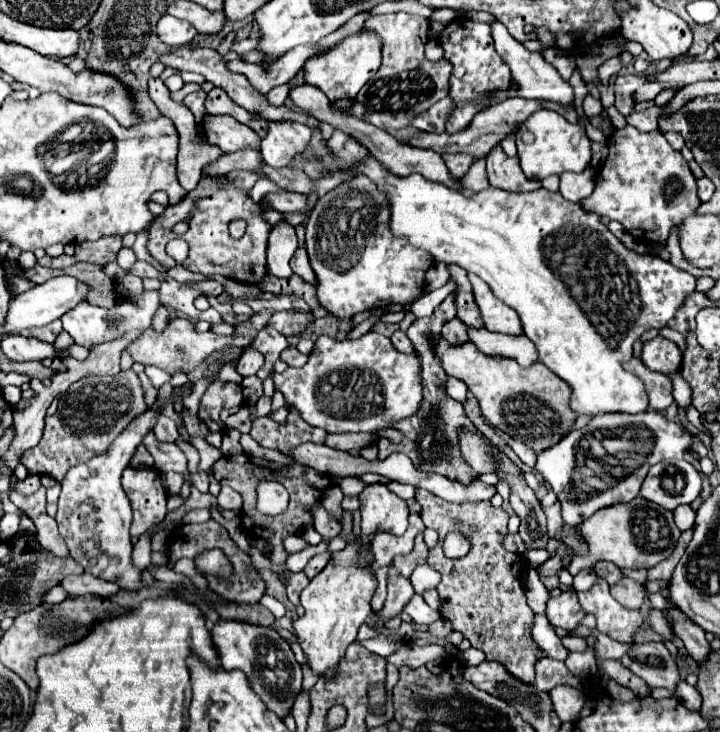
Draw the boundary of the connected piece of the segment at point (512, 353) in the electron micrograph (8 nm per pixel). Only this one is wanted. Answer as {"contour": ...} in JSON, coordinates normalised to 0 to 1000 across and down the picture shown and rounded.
{"contour":[[[650,445],[650,459],[653,467],[669,481],[681,486],[700,486],[700,489],[714,489],[722,500],[736,500],[747,492],[744,475],[739,467],[722,456],[692,456],[692,454],[678,454],[675,448],[658,448]]]}

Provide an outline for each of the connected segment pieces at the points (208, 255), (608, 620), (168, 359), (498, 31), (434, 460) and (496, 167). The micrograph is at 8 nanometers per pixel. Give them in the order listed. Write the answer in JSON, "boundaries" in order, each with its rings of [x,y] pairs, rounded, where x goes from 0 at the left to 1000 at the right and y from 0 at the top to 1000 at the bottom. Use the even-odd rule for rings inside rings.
{"boundaries":[[[[281,238],[272,260],[261,262],[256,268],[256,273],[250,273],[247,279],[231,281],[228,292],[211,301],[211,306],[206,311],[206,336],[203,336],[208,350],[217,352],[228,366],[239,366],[244,361],[242,352],[236,352],[231,347],[231,333],[233,333],[233,328],[242,325],[239,309],[253,303],[261,295],[261,290],[267,290],[267,284],[269,284],[269,292],[264,301],[264,314],[253,322],[264,336],[261,352],[256,355],[256,366],[264,372],[283,374],[283,377],[306,374],[306,377],[328,383],[328,385],[342,385],[342,388],[358,391],[372,374],[369,339],[372,339],[372,322],[378,317],[378,309],[372,309],[372,303],[367,303],[367,298],[361,298],[364,281],[358,276],[353,276],[342,260],[331,257],[328,249],[317,238],[303,238],[303,240]],[[328,298],[342,301],[342,317],[331,328],[325,328],[317,317],[319,301],[328,301]]],[[[836,790],[817,809],[803,809],[803,820],[811,836],[828,842],[828,858],[858,877],[878,877],[883,861],[894,850],[889,836],[869,833],[847,814],[844,798]]],[[[364,423],[358,426],[358,432],[350,432],[333,443],[328,443],[328,454],[325,459],[303,459],[297,454],[283,454],[283,456],[272,456],[269,454],[269,443],[258,434],[242,434],[233,440],[233,445],[225,454],[217,454],[214,448],[200,451],[186,467],[181,467],[175,473],[172,481],[178,481],[186,495],[194,495],[200,500],[217,500],[233,511],[244,511],[244,508],[267,508],[272,500],[278,500],[289,486],[294,486],[297,481],[308,481],[314,475],[344,475],[353,464],[353,459],[358,456],[358,451],[367,445],[364,440],[375,437],[375,426]]],[[[686,27],[686,30],[681,30],[681,38],[683,38],[683,52],[686,52],[686,60],[689,60],[689,71],[708,90],[711,109],[722,117],[719,120],[722,134],[753,134],[753,137],[781,139],[781,142],[794,142],[797,139],[794,117],[786,109],[781,109],[781,104],[775,101],[775,96],[769,90],[764,90],[747,71],[733,71],[719,55],[714,55],[706,46],[706,38],[700,38],[697,30]]],[[[622,404],[597,434],[583,434],[578,440],[572,440],[572,445],[564,451],[567,462],[575,470],[575,478],[583,484],[586,489],[586,522],[589,522],[589,549],[583,555],[583,563],[575,571],[564,571],[558,577],[553,577],[547,585],[558,587],[564,593],[564,598],[556,607],[544,607],[544,615],[531,615],[531,601],[525,609],[525,628],[539,626],[544,617],[561,617],[569,628],[575,628],[575,634],[581,639],[597,639],[603,645],[611,645],[619,653],[636,656],[636,658],[656,658],[661,653],[661,648],[642,634],[639,626],[639,615],[636,615],[636,596],[633,587],[639,582],[650,582],[656,587],[656,577],[644,568],[644,557],[639,549],[628,546],[619,538],[619,516],[622,511],[617,511],[617,503],[611,500],[611,495],[606,495],[606,486],[600,481],[600,464],[594,456],[611,456],[617,440],[622,440],[622,434],[633,432],[633,421],[631,421],[631,404]]],[[[694,197],[675,210],[675,232],[678,232],[678,246],[686,257],[711,262],[733,262],[750,257],[750,249],[742,249],[722,235],[719,219],[706,216]]]]}

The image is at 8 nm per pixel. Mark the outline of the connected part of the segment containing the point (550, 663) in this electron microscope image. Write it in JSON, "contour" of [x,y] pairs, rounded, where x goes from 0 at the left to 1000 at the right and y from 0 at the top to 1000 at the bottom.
{"contour":[[[750,899],[750,904],[744,904],[744,940],[764,945],[769,937],[775,934],[792,934],[792,937],[806,937],[806,926],[794,923],[789,918],[789,913],[783,910],[783,904],[767,902],[767,899]]]}

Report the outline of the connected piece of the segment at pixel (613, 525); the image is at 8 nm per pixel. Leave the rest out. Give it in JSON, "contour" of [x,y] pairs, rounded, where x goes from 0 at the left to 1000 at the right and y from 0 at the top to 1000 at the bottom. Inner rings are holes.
{"contour":[[[892,678],[881,680],[875,689],[842,691],[814,708],[803,721],[817,740],[819,754],[813,760],[799,758],[793,765],[789,780],[794,787],[810,777],[824,776],[831,765],[853,768],[858,776],[906,776],[933,757],[944,735],[933,699],[911,691],[908,686],[897,686]]]}

